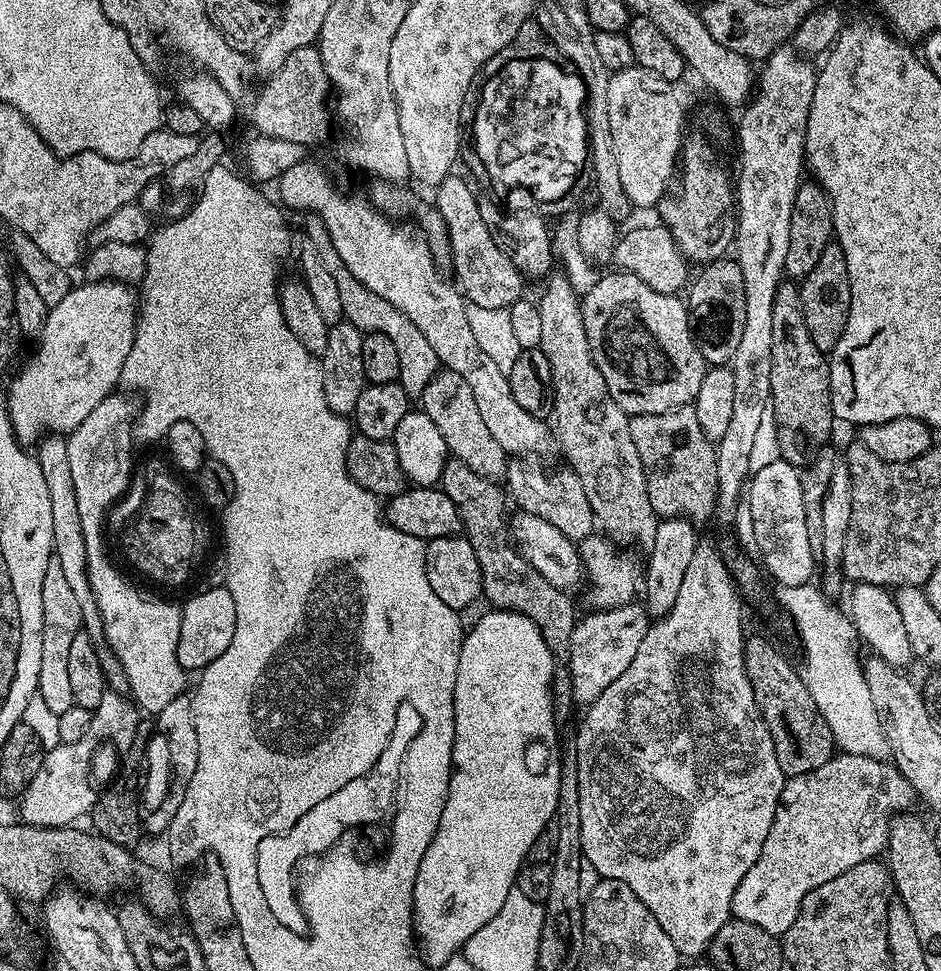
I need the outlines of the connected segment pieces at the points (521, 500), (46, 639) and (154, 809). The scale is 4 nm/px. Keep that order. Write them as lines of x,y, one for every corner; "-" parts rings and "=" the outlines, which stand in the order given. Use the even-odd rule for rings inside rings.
512,458
508,462
508,475
506,477
506,488
516,499
515,507
522,512
538,514
538,518
546,518
550,526
558,526
562,534
572,541
579,541
585,536
593,535
594,521
590,502
586,502
586,493
582,490
582,482
573,474
572,469
564,466
561,472
547,472
544,468
532,464
528,458
=
53,558
46,566
46,578
42,578
42,670
38,670
38,695
58,717
74,707
70,694
68,660
74,634
82,630
83,623
78,598
74,598
74,590
70,590
62,571
62,562
=
181,694
174,698
161,712
155,713
154,724
164,735
168,743
168,768
172,771
172,777
168,785
161,792
156,804
148,806
141,803
140,823
143,831
152,836
163,837
168,831
170,822
174,822
174,814
178,814
178,806
182,806
182,798
186,798
186,790
190,786
190,778
194,778
194,770
198,770
198,730
194,730
194,714
192,702
187,695

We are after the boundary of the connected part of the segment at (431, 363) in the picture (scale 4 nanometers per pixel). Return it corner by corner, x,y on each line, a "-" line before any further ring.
308,214
303,217
303,220
304,232
308,235
307,243
312,244
314,250
318,250
318,258
322,258
326,270
330,270
334,283
338,285
344,320
354,325
359,332
386,334
386,338
390,338
390,342
394,342
400,371
398,383
408,391
409,397
419,398
426,390
428,383
442,368
438,354
434,354
434,346
430,346
426,334
422,334
422,330
418,330
418,326
414,326
414,322
410,322
410,318
406,318
406,314
402,314
402,310
390,306
390,302
386,302
386,298
378,298
378,294
374,294
374,290
366,290
366,286
362,286
362,282
358,282
358,278
354,278
354,274
350,274
350,270
346,270
346,262
342,262
342,258
338,258
338,250
334,250
334,242
330,242
330,230
326,230
326,222
322,222
320,216

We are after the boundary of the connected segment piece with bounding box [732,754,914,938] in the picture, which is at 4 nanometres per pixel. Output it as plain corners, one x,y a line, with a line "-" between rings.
833,754
826,766
818,766
818,770
810,770
810,774
785,779
770,834
766,834
766,842
762,842
762,852
734,890
732,916
766,930
766,934
783,937
800,913
802,902
810,890
818,890
822,882
838,878
838,874
846,874
846,870
862,862
875,860
885,851
888,823
893,816
907,813
912,800
914,793
910,782
895,765
869,756

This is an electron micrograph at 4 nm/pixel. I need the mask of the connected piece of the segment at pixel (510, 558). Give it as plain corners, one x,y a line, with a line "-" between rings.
449,458
438,487
446,494
446,498
450,498
450,502
454,502
463,535
468,537
470,546
474,546
474,555
480,567
483,599
488,599
493,609
517,612
538,626
542,642
546,642
556,663
552,675
552,703
556,705
557,717
564,718
574,708
570,682
570,634
576,625
578,613
568,597
571,595
565,589
555,588
546,582
546,578
542,578
542,574
538,574
538,570
526,562
516,547
510,531
510,512
504,509
505,493
497,481
482,478
462,461

